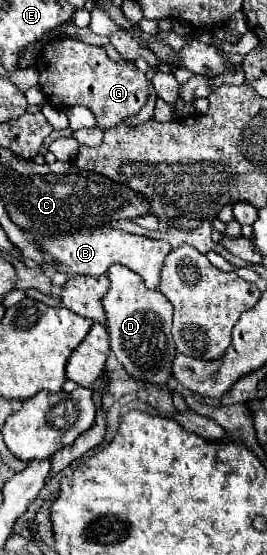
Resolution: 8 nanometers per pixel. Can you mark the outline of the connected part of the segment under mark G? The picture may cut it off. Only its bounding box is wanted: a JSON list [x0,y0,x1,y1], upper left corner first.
[34,37,148,129]

